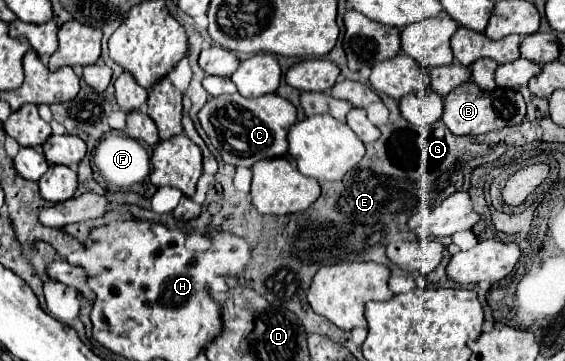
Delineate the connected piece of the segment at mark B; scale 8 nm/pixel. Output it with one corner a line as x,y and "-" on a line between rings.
468,80
444,98
442,122
448,126
452,134
478,136
478,134
486,134
496,128
516,126
524,120
524,114
526,114
526,106
524,106
524,98
520,92
510,90
510,88
496,88
492,92
484,92
472,80

